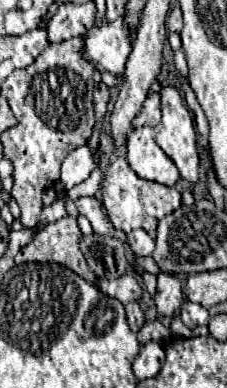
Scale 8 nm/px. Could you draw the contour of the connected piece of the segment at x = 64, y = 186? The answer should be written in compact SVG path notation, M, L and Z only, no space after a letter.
M85 146L75 148L61 166L61 178L55 182L55 190L57 194L65 194L67 190L71 190L73 186L81 184L85 178L89 178L91 170L97 166L91 150Z

